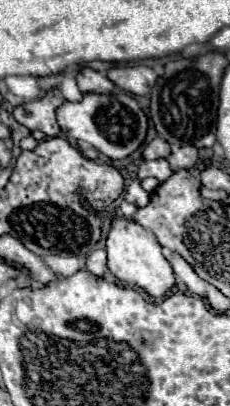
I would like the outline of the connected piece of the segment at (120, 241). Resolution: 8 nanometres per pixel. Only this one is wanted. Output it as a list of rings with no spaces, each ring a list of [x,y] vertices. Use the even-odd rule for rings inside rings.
[[[115,217],[111,223],[111,231],[107,237],[107,257],[109,257],[109,271],[125,285],[141,287],[149,297],[161,299],[165,297],[171,287],[175,285],[175,273],[155,235],[141,227],[139,223]]]

